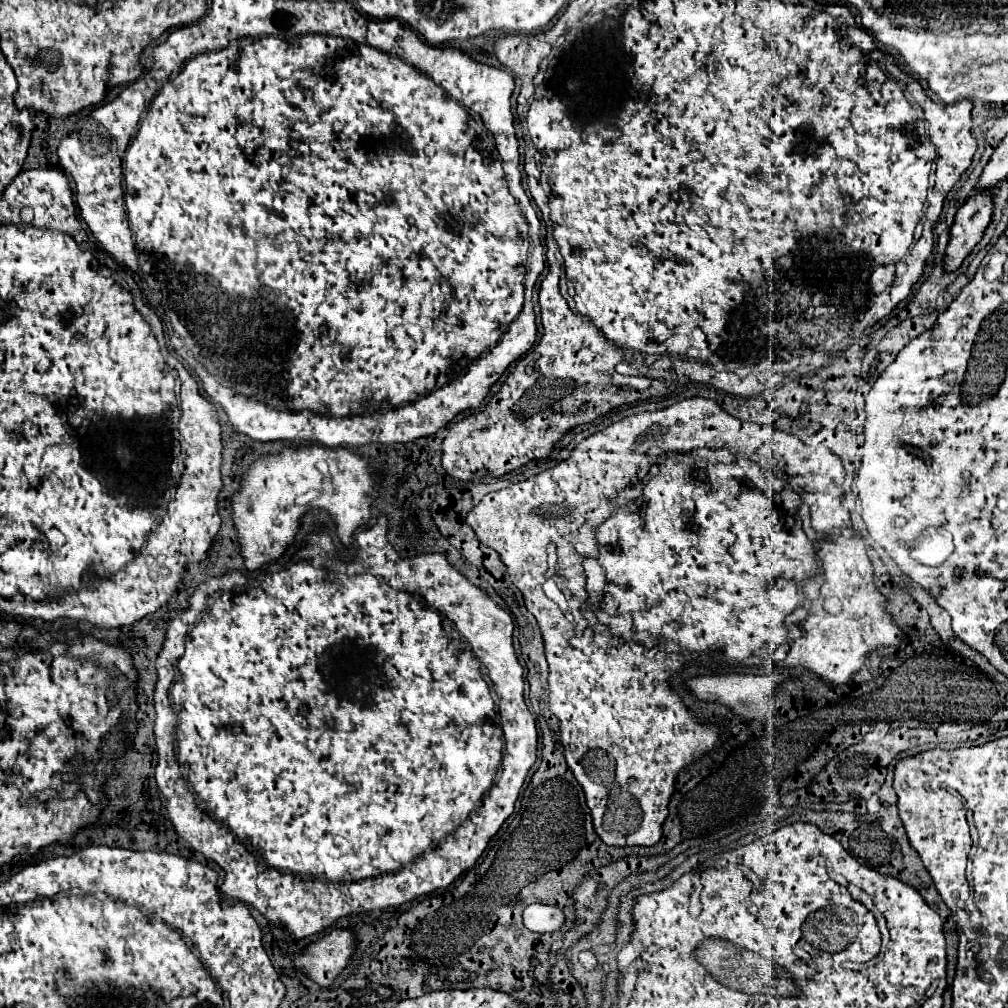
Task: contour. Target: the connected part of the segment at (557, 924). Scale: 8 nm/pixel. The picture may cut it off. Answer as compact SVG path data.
M528 905L524 909L524 925L536 933L550 933L562 927L564 915L558 907L550 905Z

